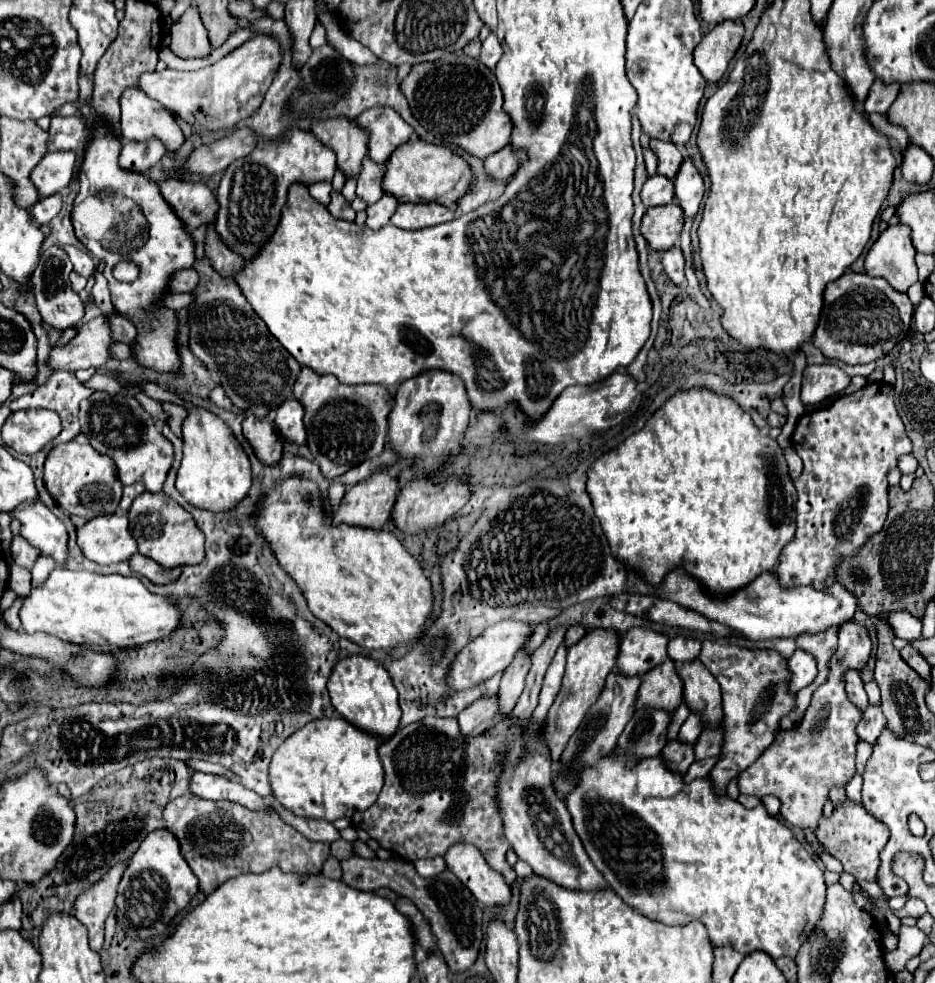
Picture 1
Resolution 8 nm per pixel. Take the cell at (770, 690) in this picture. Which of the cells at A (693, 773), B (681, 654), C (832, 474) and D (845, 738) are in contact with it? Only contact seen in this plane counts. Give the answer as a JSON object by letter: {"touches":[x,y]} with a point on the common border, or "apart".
{"A":{"touches":[713,767]},"B":{"touches":[700,650]},"C":"apart","D":{"touches":[760,754]}}

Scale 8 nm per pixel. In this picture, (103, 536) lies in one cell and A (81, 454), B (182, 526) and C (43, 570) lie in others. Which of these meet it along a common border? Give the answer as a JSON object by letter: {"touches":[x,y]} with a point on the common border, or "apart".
{"A":{"touches":[103,515]},"B":{"touches":[131,533]},"C":"apart"}

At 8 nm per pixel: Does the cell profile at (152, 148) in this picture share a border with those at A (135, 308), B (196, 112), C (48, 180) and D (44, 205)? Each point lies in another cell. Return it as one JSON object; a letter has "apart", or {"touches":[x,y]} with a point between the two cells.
{"A":{"touches":[124,168]},"B":"apart","C":"apart","D":"apart"}

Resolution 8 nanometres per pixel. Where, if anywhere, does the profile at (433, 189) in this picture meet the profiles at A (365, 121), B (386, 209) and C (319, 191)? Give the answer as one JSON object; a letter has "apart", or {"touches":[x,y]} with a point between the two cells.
{"A":{"touches":[396,148]},"B":{"touches":[393,196]},"C":"apart"}

